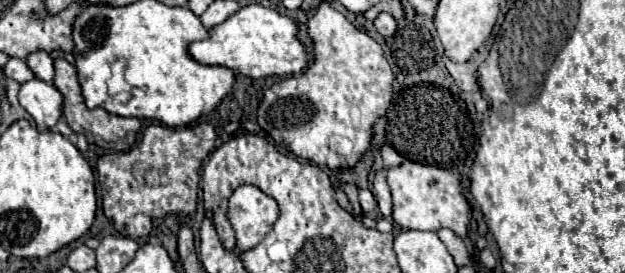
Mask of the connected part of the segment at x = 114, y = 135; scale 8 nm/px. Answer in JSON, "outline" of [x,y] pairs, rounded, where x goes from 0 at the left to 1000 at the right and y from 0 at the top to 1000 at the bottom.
{"outline":[[[91,212],[88,220],[88,286],[85,286],[85,308],[104,352],[101,425],[104,425],[104,440],[114,462],[117,484],[134,491],[142,524],[162,535],[171,557],[197,557],[197,549],[206,549],[216,527],[219,491],[226,484],[226,440],[222,432],[184,425],[184,418],[174,418],[168,396],[142,403],[136,388],[136,374],[133,374],[133,352],[130,352],[130,315],[126,315],[126,293],[123,293],[123,256],[104,212]]]}

